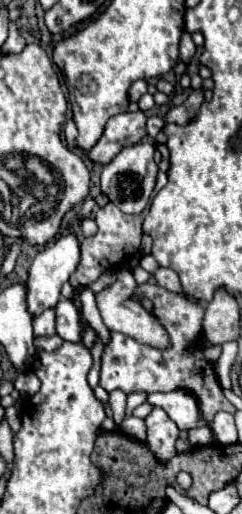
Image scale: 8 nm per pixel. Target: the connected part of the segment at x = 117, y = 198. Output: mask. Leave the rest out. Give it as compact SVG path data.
M144 140L130 148L124 148L110 164L104 166L100 174L100 188L102 194L106 194L108 200L116 204L122 212L140 214L150 200L150 194L156 184L156 174L158 174L158 166L154 162L154 146L148 140Z

